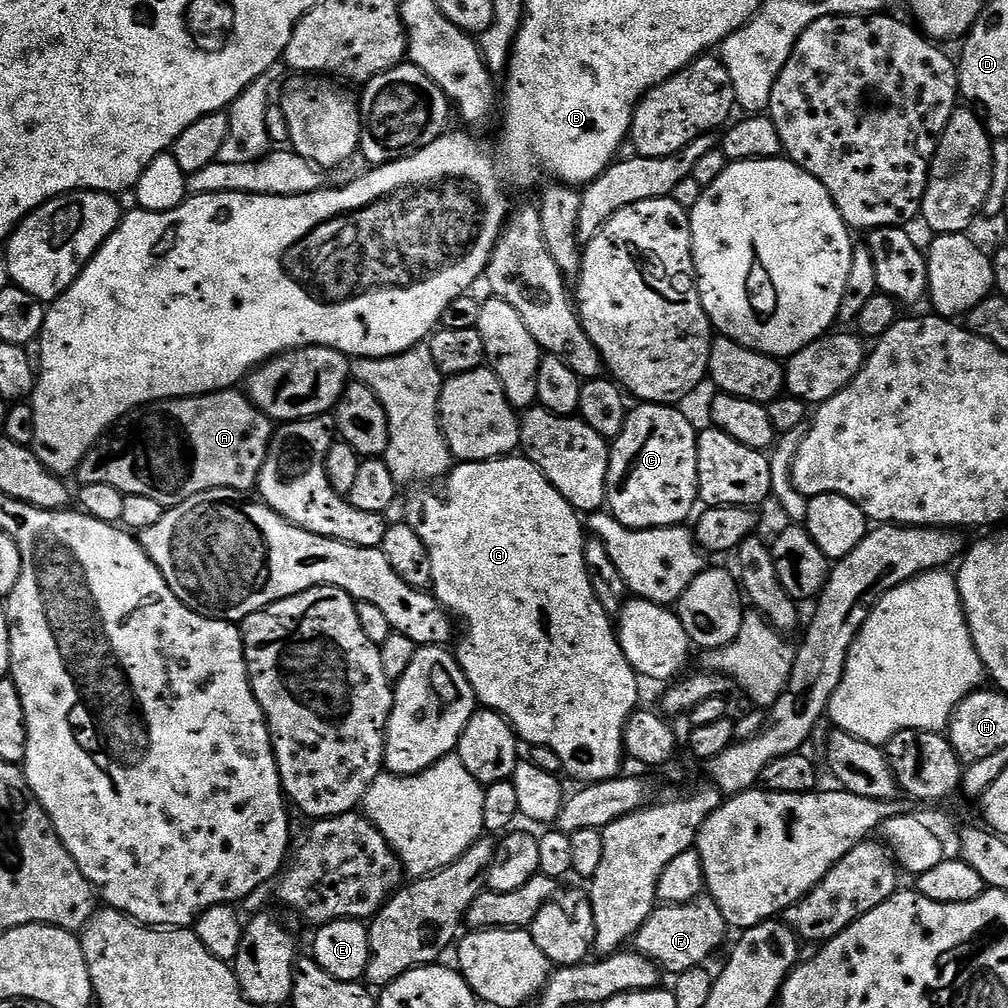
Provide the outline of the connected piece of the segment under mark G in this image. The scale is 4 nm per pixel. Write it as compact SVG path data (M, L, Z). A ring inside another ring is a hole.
M520 454L501 456L499 460L457 463L452 471L443 477L439 486L420 486L412 491L416 490L417 492L410 493L408 500L406 499L406 522L414 530L414 534L418 534L422 542L426 542L432 571L431 591L459 623L460 620L464 623L464 633L460 636L460 645L454 648L454 655L466 674L477 701L487 711L497 712L499 716L504 717L523 743L525 740L528 746L541 744L554 750L554 754L562 758L564 772L577 776L580 782L613 780L621 775L620 763L626 760L624 727L630 714L637 711L641 681L630 662L626 662L626 654L622 654L613 617L609 616L606 610L602 610L598 598L594 598L594 586L590 586L584 557L586 528L582 523L581 513L572 508L570 502L566 502L566 498L558 494L558 490L554 490L554 486L544 477L542 470L538 470L538 466L534 466Z

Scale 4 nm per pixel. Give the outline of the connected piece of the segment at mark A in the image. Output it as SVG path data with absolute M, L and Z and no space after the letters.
M225 390L222 392L209 392L207 396L181 396L179 400L157 400L154 404L145 404L143 408L136 409L135 412L128 413L123 420L112 425L111 429L104 433L97 440L93 448L88 451L86 458L77 466L74 476L80 484L93 484L102 482L106 486L114 486L125 496L142 494L142 498L154 498L166 510L186 502L186 498L194 498L194 494L202 494L206 490L215 488L229 488L248 494L257 487L260 479L260 471L266 462L268 447L272 445L272 434L274 431L274 421L252 403L251 399L243 391Z

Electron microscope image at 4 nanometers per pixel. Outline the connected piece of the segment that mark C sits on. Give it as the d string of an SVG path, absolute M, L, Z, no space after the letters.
M637 403L628 413L626 426L622 430L622 434L618 434L615 440L611 441L606 508L615 520L622 522L622 526L626 526L627 528L675 528L683 525L685 523L684 519L686 519L695 508L695 512L697 511L698 497L700 494L700 487L698 486L698 446L696 445L698 428L695 428L695 426L679 412L680 410L679 407L666 404Z

